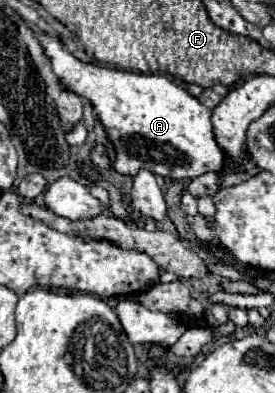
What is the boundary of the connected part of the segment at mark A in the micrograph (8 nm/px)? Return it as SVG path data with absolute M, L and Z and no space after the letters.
M35 32L35 36L61 84L91 102L93 112L105 126L109 142L115 146L115 172L135 176L139 170L149 170L165 178L187 180L225 168L225 152L213 136L211 110L185 88L173 84L163 74L127 72L81 62L67 50L61 38L43 32Z

